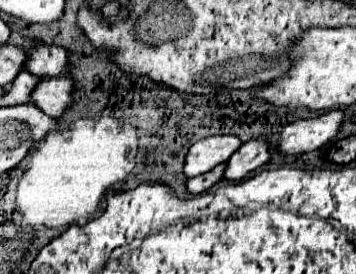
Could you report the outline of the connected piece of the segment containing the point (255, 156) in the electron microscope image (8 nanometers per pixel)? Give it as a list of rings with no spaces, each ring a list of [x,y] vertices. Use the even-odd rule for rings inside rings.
[[[253,138],[245,142],[233,156],[231,162],[227,162],[227,168],[223,172],[223,178],[229,182],[243,180],[249,172],[257,170],[269,160],[269,148],[263,138]]]

